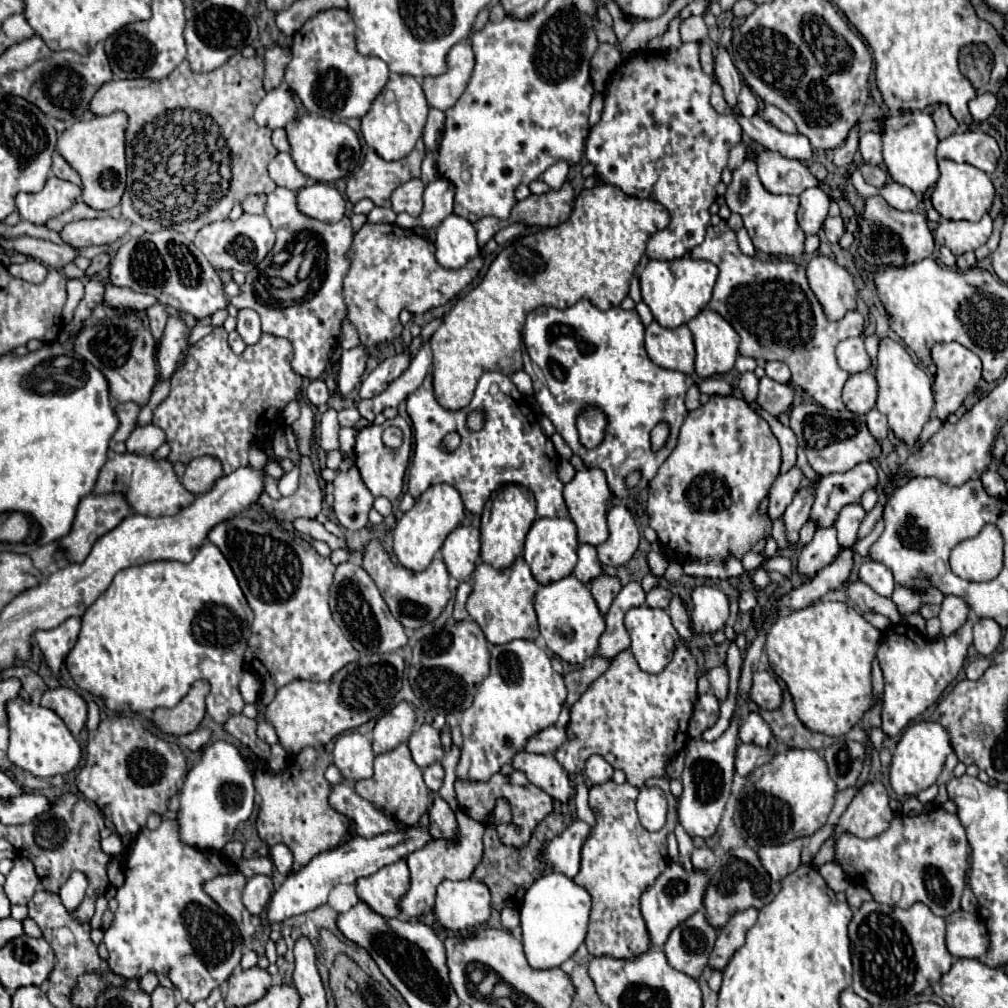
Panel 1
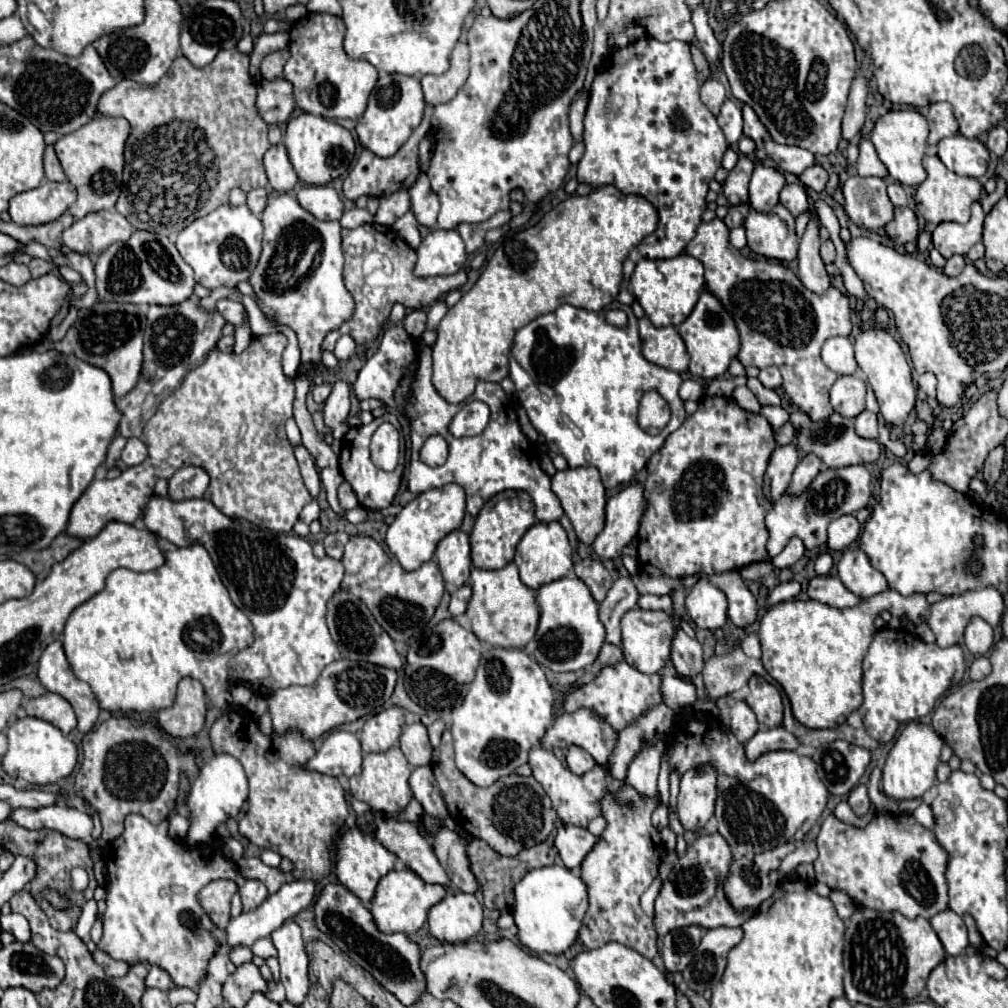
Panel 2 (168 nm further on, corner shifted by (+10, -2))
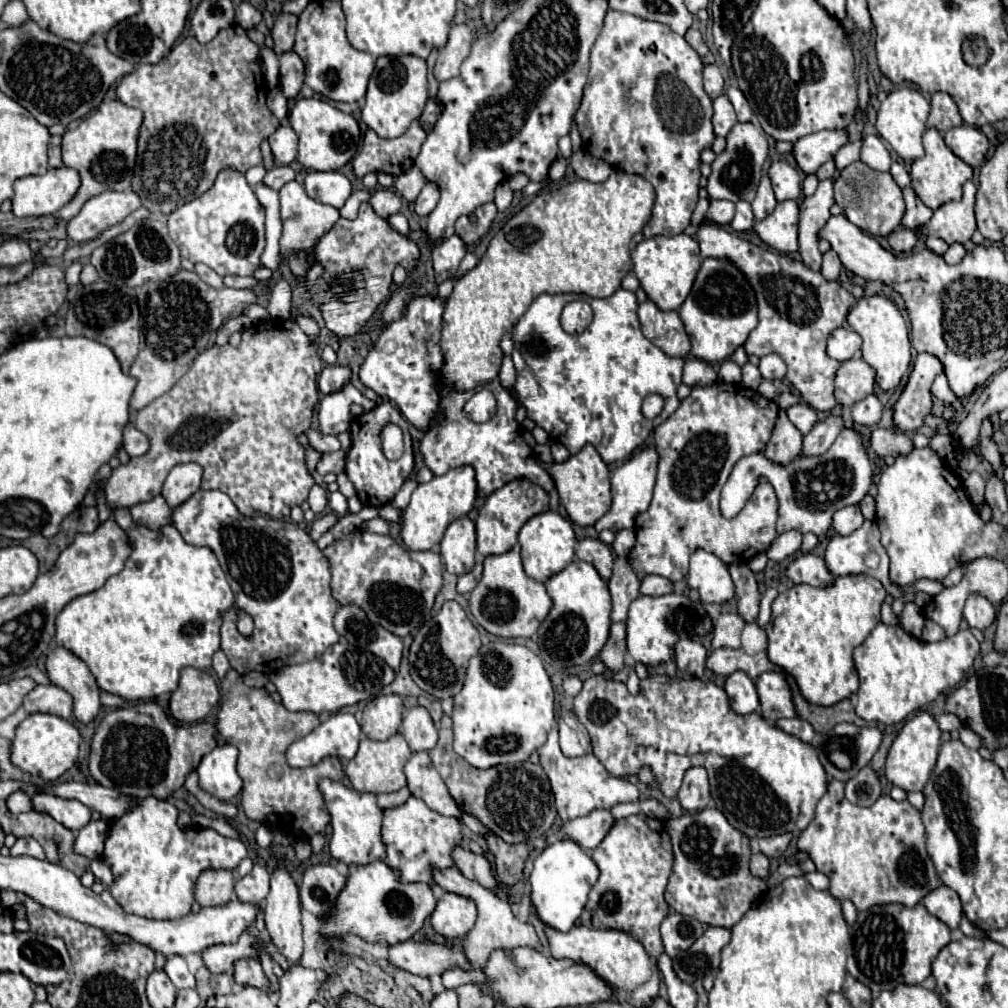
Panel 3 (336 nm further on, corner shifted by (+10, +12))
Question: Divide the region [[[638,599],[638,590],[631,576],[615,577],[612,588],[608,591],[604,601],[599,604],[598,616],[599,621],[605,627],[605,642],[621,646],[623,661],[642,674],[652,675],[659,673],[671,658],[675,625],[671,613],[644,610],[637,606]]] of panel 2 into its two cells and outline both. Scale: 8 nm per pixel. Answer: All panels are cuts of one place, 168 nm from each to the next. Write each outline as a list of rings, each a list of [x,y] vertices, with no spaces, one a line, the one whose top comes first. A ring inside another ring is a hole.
[[[631,576],[615,577],[612,588],[598,607],[599,621],[604,625],[606,631],[606,643],[621,646],[622,616],[633,607],[637,607],[638,599],[638,590]]]
[[[640,606],[633,607],[622,616],[621,649],[623,661],[642,674],[659,673],[671,658],[671,644],[675,631],[671,613],[666,611],[644,610]]]

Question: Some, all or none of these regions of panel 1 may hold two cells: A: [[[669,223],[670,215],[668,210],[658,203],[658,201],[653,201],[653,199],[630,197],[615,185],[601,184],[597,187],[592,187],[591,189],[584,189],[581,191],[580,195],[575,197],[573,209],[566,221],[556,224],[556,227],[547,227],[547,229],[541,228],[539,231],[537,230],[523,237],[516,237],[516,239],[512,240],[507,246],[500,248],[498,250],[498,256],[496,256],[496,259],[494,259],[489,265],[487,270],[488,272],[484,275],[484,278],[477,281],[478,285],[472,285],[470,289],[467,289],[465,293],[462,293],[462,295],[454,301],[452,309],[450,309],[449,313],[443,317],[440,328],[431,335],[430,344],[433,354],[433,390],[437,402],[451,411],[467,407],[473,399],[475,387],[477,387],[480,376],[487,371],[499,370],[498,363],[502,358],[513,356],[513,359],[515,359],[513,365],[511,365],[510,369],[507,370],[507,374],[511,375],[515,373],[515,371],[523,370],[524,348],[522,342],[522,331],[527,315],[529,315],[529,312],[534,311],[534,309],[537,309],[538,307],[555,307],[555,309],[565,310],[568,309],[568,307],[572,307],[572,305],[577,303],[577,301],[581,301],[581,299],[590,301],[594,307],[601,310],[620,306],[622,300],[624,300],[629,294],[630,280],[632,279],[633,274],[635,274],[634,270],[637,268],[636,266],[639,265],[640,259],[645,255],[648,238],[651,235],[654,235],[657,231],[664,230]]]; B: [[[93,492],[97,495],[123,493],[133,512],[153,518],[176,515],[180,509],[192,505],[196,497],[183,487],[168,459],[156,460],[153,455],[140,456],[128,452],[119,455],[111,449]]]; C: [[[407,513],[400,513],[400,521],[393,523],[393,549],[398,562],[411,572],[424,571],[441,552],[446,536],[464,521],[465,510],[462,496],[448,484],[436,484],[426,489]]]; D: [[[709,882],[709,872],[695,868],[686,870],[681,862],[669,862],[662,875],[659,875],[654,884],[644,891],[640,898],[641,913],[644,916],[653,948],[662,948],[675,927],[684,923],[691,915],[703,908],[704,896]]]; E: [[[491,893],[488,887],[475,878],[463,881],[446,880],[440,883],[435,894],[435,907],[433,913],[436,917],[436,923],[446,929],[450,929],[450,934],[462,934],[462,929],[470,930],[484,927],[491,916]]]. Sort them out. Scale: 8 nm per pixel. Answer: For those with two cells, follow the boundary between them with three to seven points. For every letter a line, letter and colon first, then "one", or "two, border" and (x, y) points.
A: one
B: one
C: one
D: one
E: one

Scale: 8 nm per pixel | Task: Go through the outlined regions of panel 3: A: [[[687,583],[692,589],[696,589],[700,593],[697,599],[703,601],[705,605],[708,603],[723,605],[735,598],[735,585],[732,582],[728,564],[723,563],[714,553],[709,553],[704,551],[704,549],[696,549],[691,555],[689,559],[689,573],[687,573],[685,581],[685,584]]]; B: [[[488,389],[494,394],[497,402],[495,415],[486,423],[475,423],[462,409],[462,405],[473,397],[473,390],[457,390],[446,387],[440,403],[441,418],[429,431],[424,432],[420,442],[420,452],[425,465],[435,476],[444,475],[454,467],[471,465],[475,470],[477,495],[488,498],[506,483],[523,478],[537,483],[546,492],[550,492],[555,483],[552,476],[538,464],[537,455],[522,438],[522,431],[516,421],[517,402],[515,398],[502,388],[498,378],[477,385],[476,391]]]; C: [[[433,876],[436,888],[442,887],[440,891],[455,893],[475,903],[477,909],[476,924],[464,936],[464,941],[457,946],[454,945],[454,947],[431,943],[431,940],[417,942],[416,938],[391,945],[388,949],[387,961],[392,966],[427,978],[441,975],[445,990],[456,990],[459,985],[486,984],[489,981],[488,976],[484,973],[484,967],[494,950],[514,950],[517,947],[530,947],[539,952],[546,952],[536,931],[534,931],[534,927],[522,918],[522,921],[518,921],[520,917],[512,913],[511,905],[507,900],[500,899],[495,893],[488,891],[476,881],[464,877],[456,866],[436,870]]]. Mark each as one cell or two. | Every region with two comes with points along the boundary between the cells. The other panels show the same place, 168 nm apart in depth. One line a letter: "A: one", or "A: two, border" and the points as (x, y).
A: one
B: one
C: two, border (457, 945), (468, 966), (446, 968), (440, 974)

